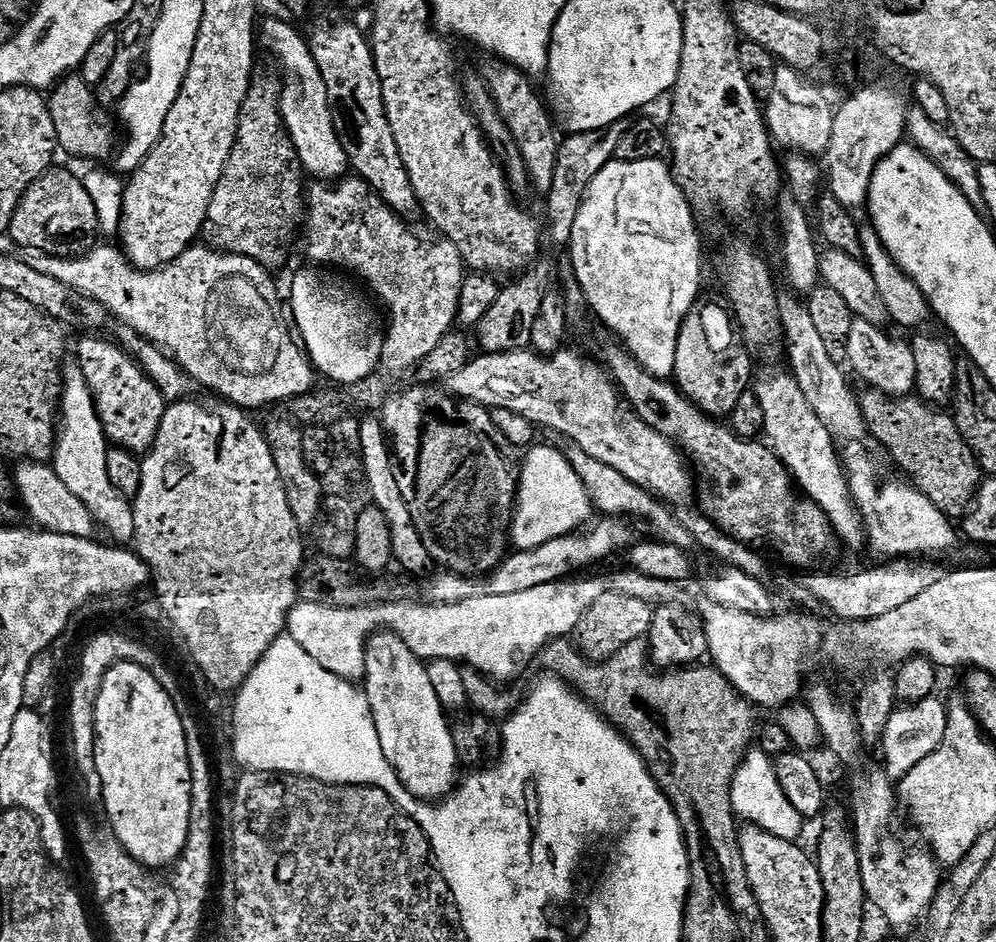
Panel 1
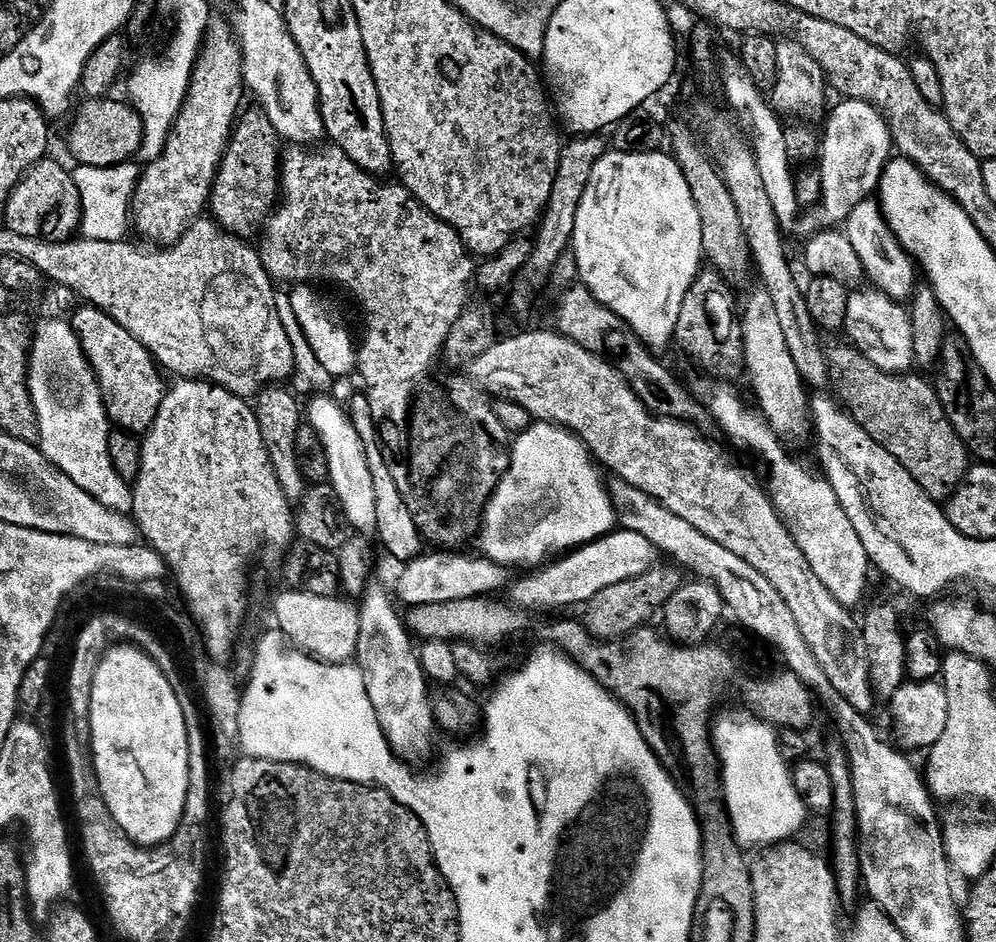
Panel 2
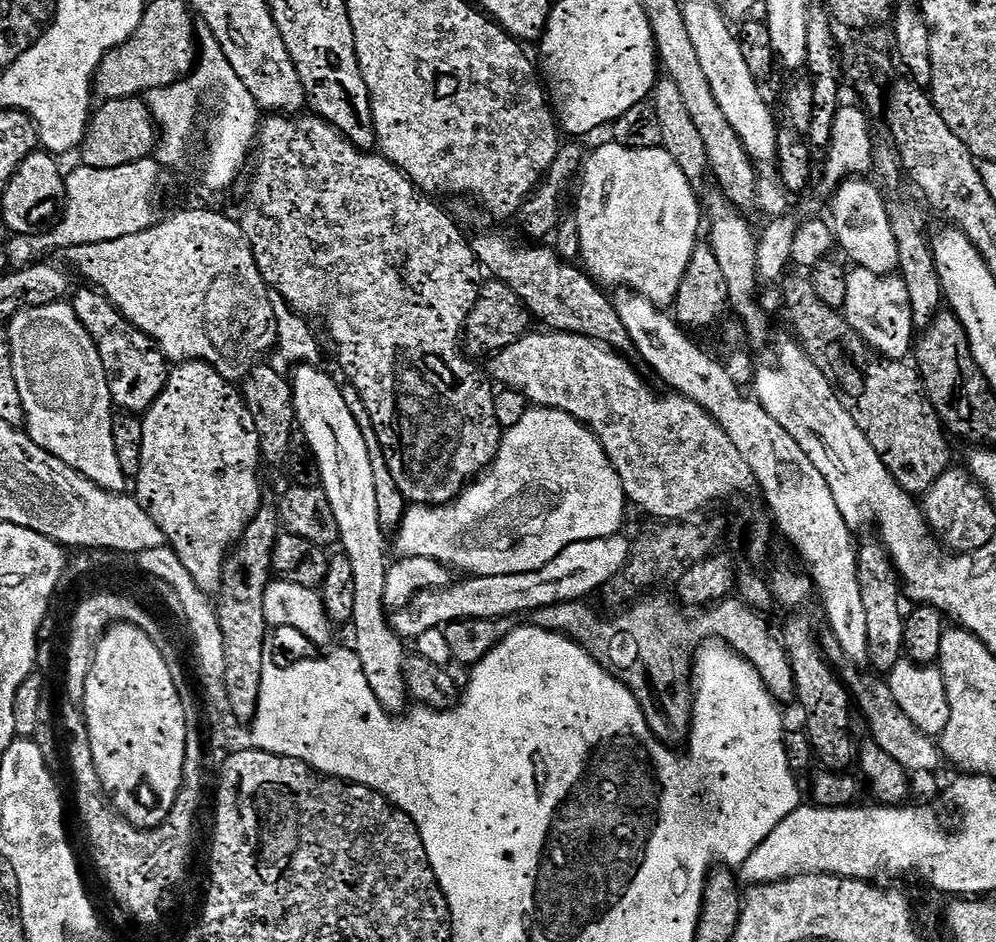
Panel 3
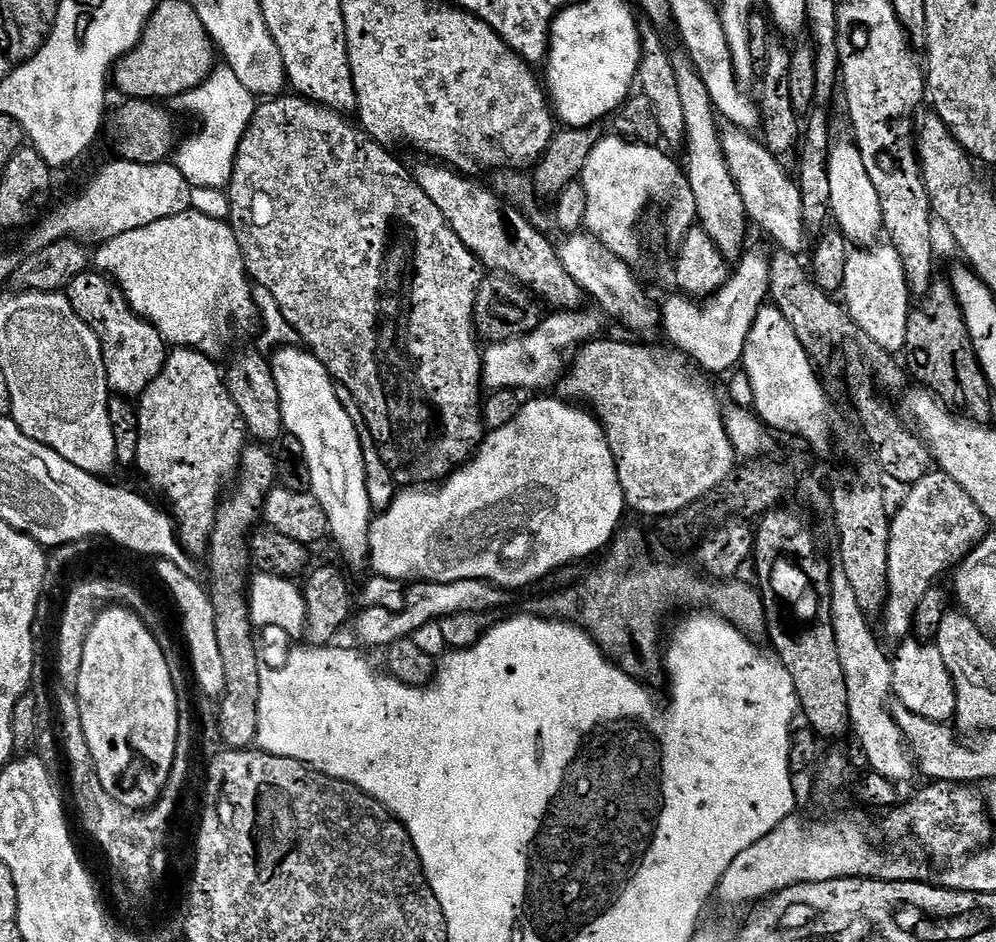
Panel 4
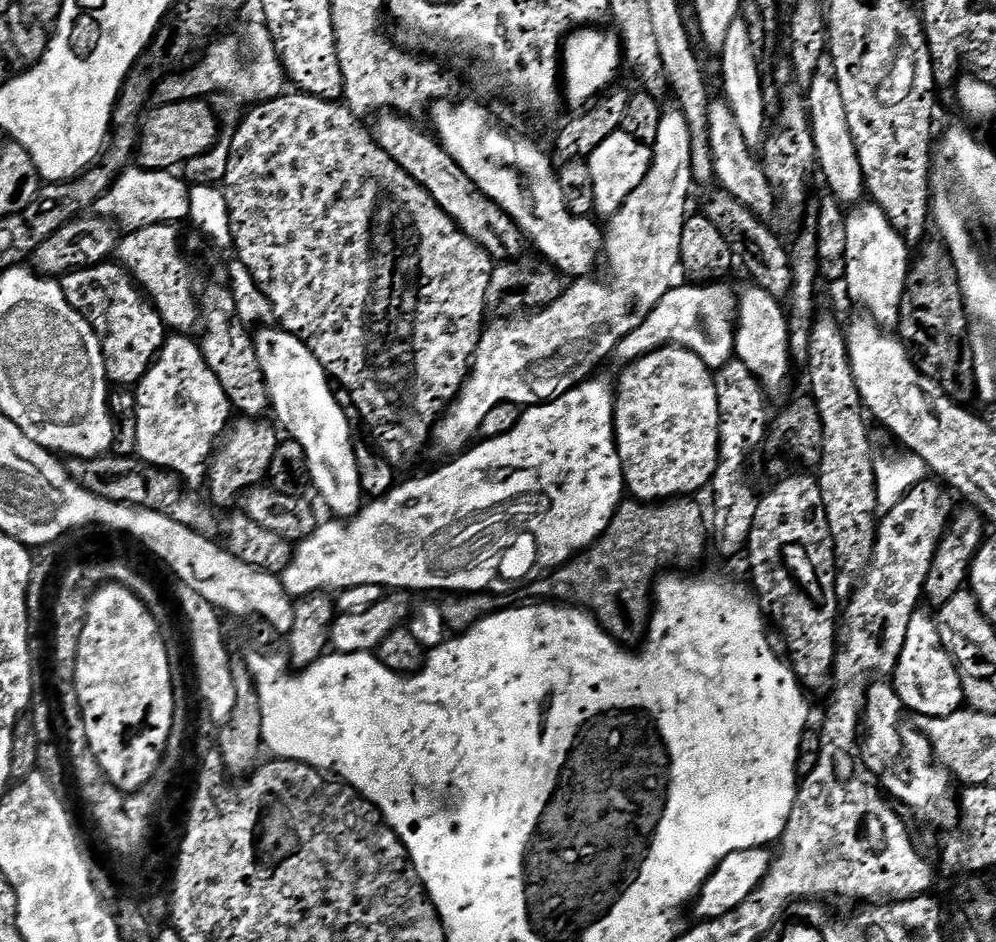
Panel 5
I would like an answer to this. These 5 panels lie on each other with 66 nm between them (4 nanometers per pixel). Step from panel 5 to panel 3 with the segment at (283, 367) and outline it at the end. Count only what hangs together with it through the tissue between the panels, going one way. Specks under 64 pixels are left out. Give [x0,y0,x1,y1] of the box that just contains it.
[290,365,410,714]

